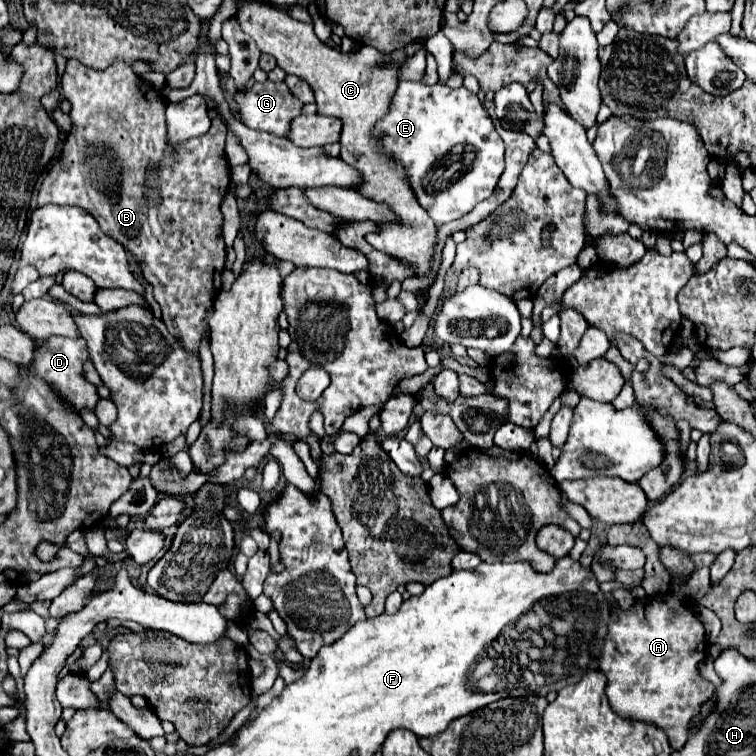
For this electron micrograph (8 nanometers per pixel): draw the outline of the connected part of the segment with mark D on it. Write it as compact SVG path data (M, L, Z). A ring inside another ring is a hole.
M53 337L43 343L43 347L37 347L37 359L33 359L33 365L21 367L23 375L39 375L47 383L51 383L59 395L75 407L75 411L81 411L83 407L93 409L95 403L99 401L99 395L95 391L95 385L91 385L83 377L83 361L87 361L87 351L85 351L85 341L81 337L69 339L69 337Z

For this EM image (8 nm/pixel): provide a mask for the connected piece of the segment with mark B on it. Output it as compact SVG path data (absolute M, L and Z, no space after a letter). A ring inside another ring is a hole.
M117 59L111 67L107 67L105 71L95 71L95 69L89 69L77 61L67 61L67 67L65 67L65 73L61 77L61 89L63 89L63 95L65 99L71 101L71 121L73 121L73 129L67 133L65 141L63 141L63 147L61 147L61 157L57 159L57 163L53 163L43 179L43 185L39 189L39 207L43 205L71 205L71 207L81 207L85 209L89 215L93 215L99 223L99 227L105 231L105 235L109 235L111 239L115 239L117 243L121 243L133 257L135 261L139 263L141 267L141 273L145 277L147 283L153 285L153 295L155 295L155 301L159 303L161 307L161 321L167 325L169 333L181 343L181 347L193 355L199 355L199 343L201 339L207 335L209 337L209 325L207 325L207 311L213 309L213 301L217 297L217 291L221 291L221 271L225 267L225 243L223 243L223 237L221 237L221 225L223 225L223 215L221 215L221 201L231 185L231 175L229 175L229 163L227 163L227 157L225 157L225 135L227 135L227 125L221 117L217 117L217 121L211 121L211 129L201 135L201 137L195 137L195 139L189 139L185 143L179 143L179 145L171 145L167 141L167 125L165 125L165 105L167 101L159 95L159 91L155 91L145 79L141 79L139 75L133 73L133 69L123 61L123 59ZM151 213L157 213L157 219L155 223L151 223Z

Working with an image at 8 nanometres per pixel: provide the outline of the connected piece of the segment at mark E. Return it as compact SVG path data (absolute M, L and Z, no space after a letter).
M401 81L393 95L389 113L375 123L373 137L377 137L383 151L405 169L405 179L417 203L429 213L435 225L459 219L461 215L469 213L479 201L487 199L493 193L501 171L505 169L503 139L495 131L477 95L465 87L449 89L441 83L429 87L421 81Z

